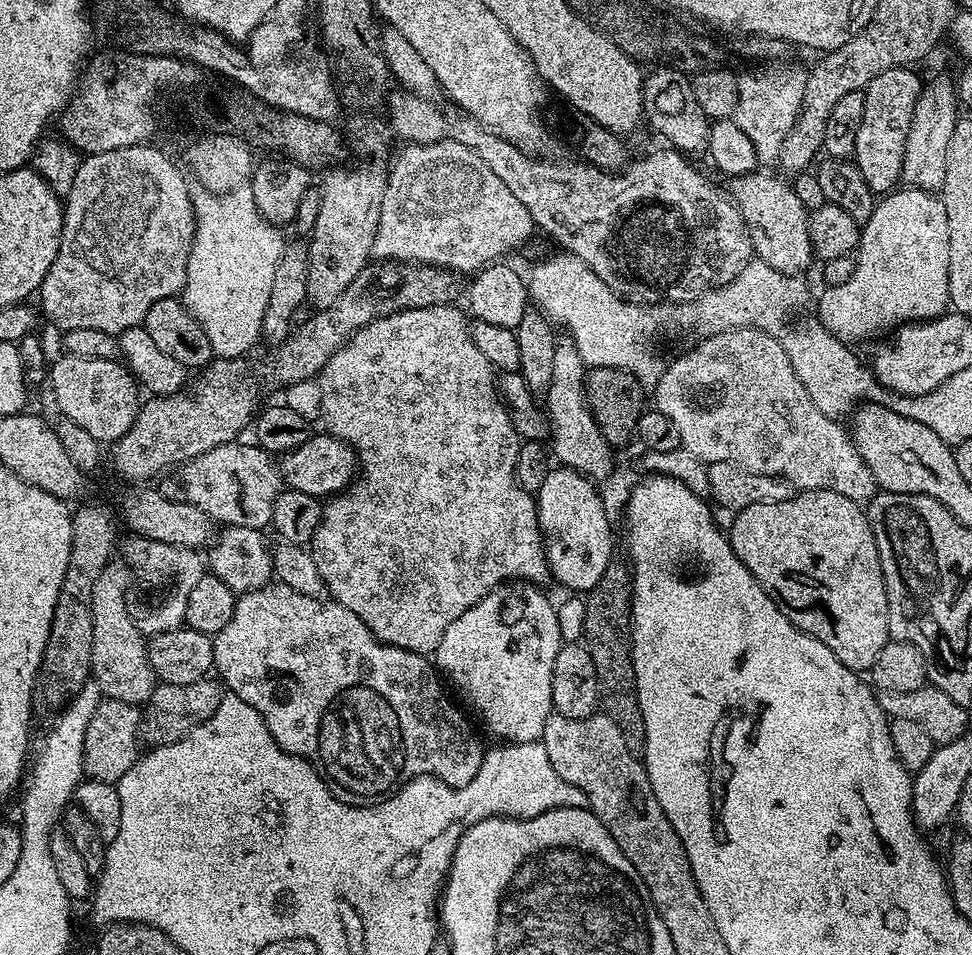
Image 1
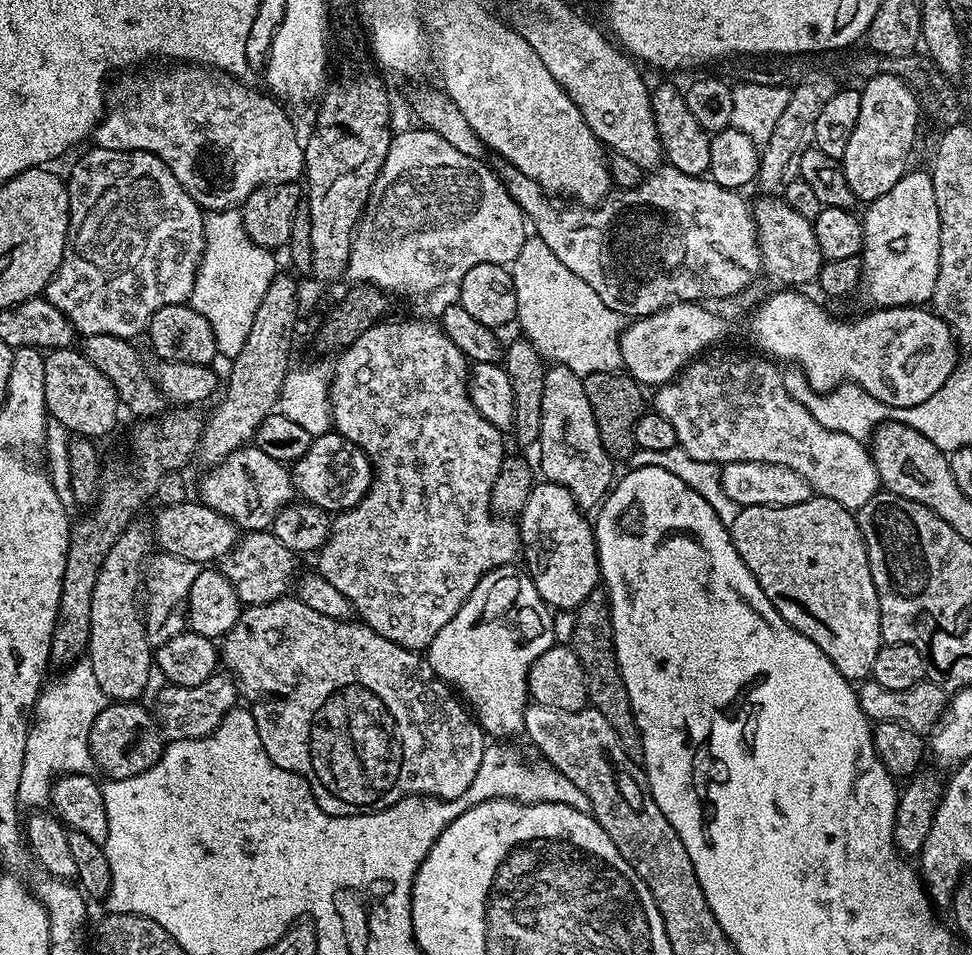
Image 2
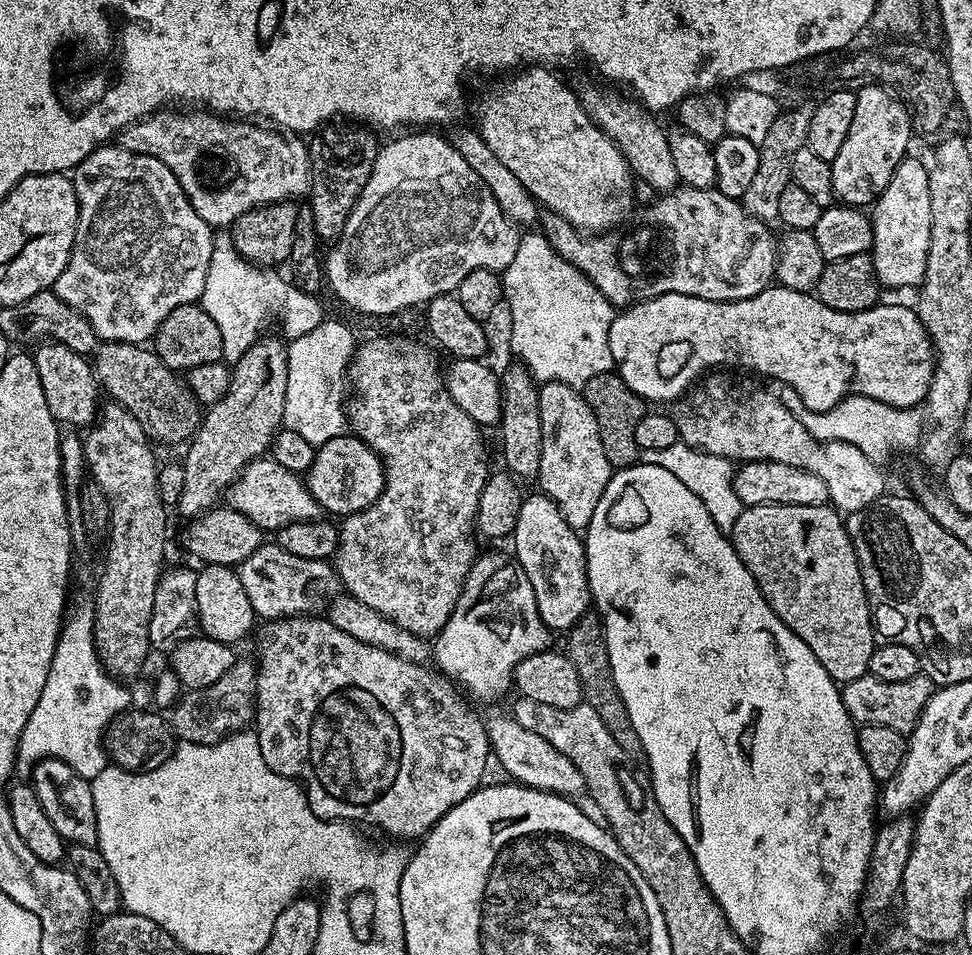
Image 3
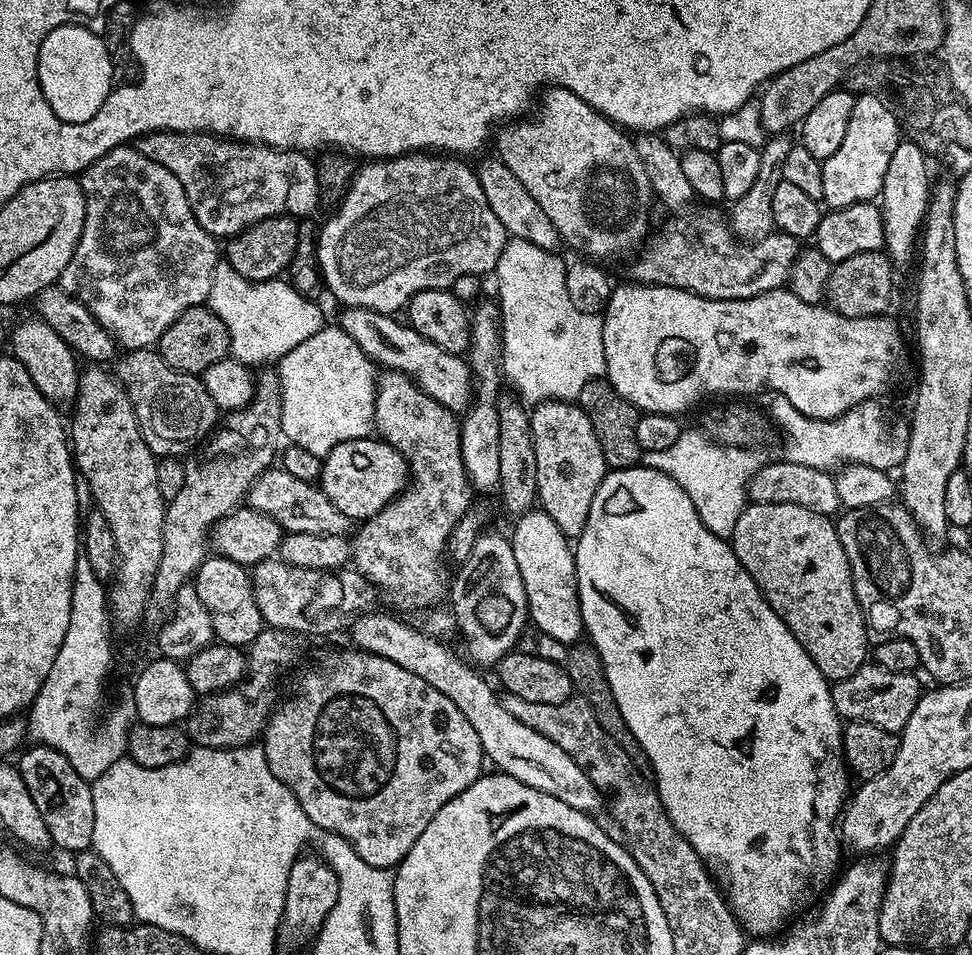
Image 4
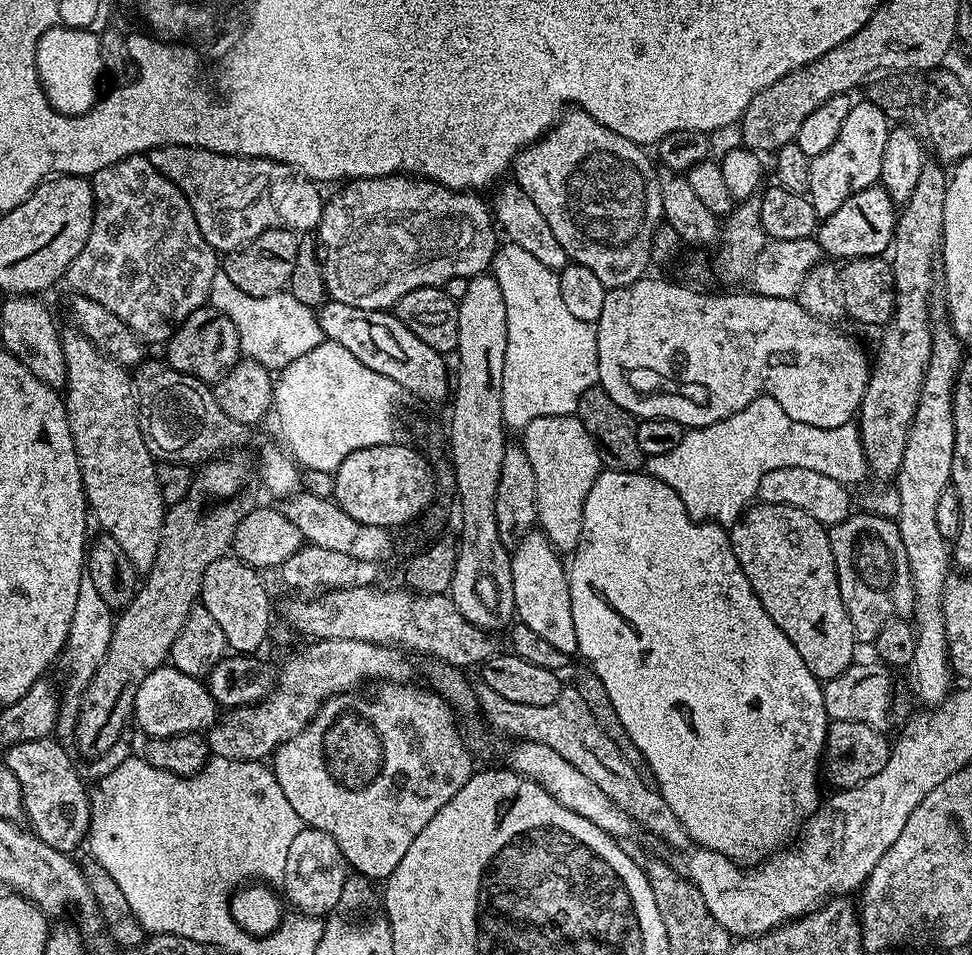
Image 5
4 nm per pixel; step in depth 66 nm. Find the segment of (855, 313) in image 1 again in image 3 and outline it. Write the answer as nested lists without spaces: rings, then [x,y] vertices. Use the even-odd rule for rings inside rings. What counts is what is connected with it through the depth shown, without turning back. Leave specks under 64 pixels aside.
[[[905,158],[894,170],[890,186],[882,190],[870,208],[872,246],[876,279],[885,289],[915,289],[926,274],[926,254],[930,254],[930,178],[929,165],[920,160]]]

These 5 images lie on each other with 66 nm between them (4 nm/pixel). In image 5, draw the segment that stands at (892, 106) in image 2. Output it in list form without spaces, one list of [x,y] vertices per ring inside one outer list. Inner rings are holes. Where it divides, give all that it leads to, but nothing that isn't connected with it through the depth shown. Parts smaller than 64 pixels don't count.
[[[865,98],[853,103],[834,146],[810,160],[812,177],[806,195],[814,206],[817,217],[834,214],[834,210],[838,210],[838,206],[842,206],[846,198],[850,198],[858,190],[873,187],[879,181],[882,174],[882,153],[886,151],[889,131],[890,119],[878,106]]]

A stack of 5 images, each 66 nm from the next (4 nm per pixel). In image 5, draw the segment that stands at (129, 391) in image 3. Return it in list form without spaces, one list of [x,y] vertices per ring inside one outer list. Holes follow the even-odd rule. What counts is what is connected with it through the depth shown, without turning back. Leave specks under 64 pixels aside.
[[[145,359],[135,369],[134,391],[140,428],[148,441],[148,449],[152,451],[157,461],[196,466],[209,458],[219,457],[223,453],[220,452],[223,448],[236,448],[248,440],[249,429],[243,424],[234,422],[226,414],[222,414],[222,406],[218,406],[215,391],[205,381],[174,370],[163,359]]]

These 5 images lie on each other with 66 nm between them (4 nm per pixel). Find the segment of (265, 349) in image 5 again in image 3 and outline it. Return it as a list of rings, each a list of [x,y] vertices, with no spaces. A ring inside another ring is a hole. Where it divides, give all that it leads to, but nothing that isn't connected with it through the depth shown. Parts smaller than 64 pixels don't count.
[[[213,235],[210,270],[206,270],[206,286],[198,303],[206,310],[206,314],[210,314],[210,318],[214,318],[222,334],[225,361],[235,362],[242,358],[242,354],[250,350],[254,341],[260,339],[265,331],[264,323],[271,316],[280,319],[285,332],[283,335],[289,341],[302,338],[302,334],[310,334],[314,326],[326,319],[326,312],[316,298],[305,298],[306,294],[302,290],[298,290],[295,284],[283,275],[280,277],[278,273],[279,271],[261,268],[259,264],[252,264],[246,258],[242,258],[234,246],[231,235]]]

